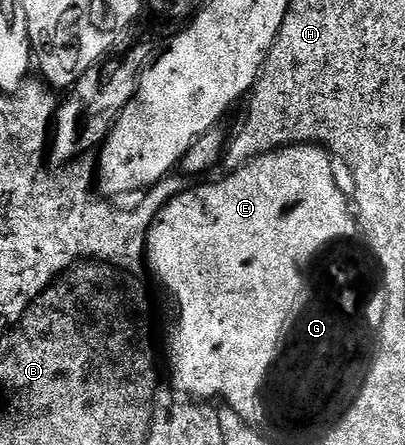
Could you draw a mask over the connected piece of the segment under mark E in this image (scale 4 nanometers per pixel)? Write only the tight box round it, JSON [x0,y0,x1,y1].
[144,145,360,427]

